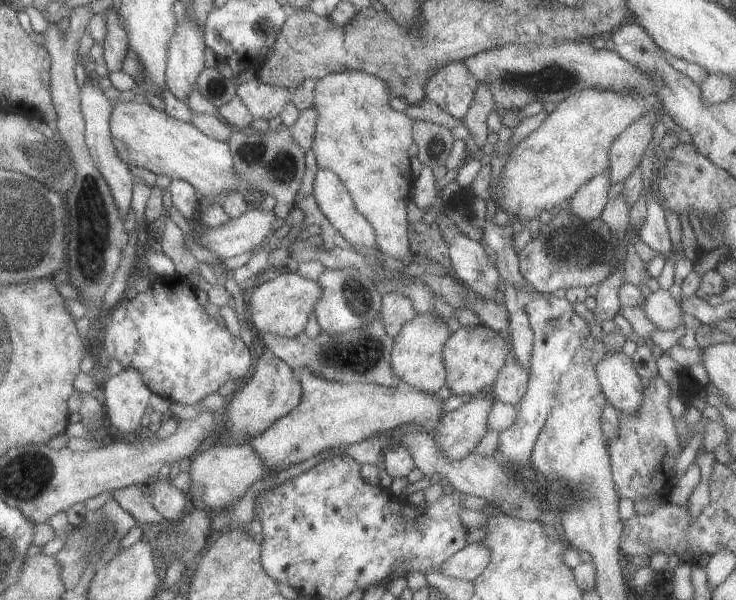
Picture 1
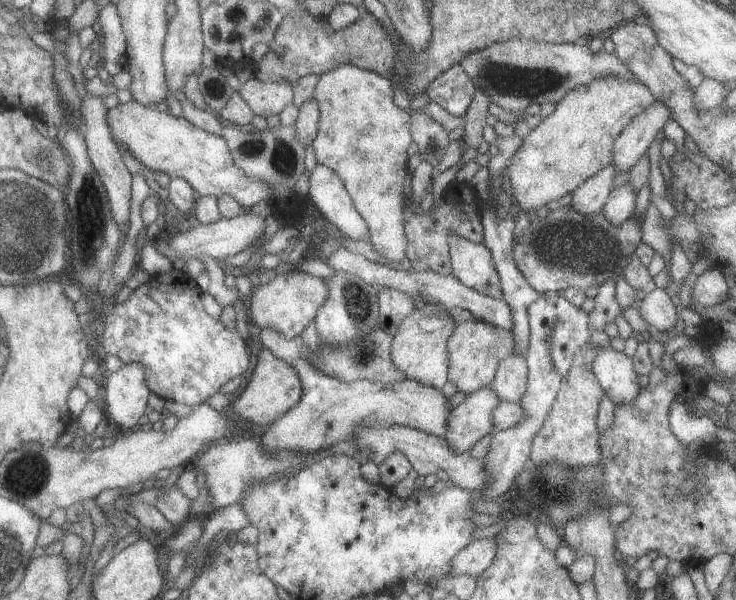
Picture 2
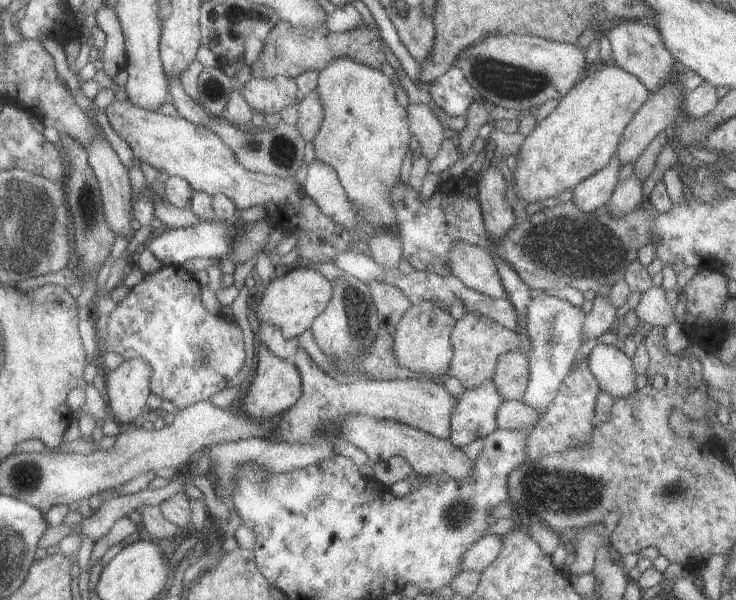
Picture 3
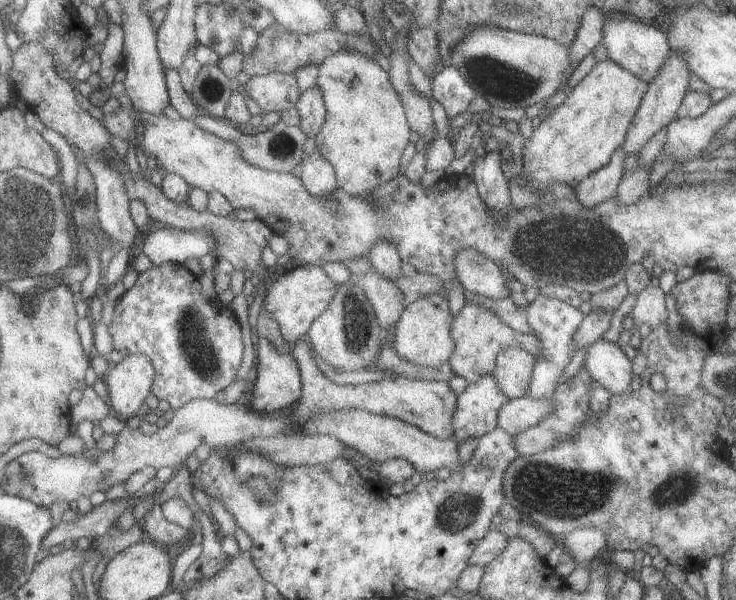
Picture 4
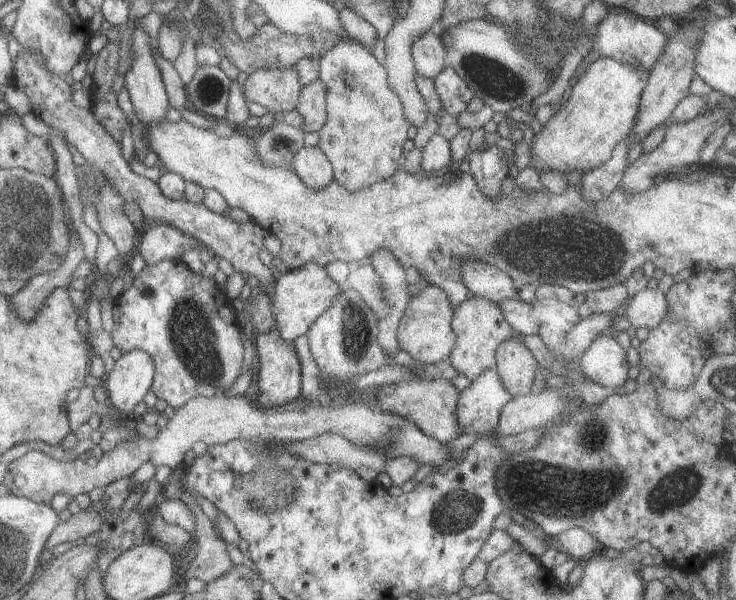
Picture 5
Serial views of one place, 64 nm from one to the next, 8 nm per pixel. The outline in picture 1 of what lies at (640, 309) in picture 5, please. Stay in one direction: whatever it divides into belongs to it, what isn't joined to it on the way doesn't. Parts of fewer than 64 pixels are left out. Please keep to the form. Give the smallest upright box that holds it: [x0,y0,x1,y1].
[642,289,683,330]

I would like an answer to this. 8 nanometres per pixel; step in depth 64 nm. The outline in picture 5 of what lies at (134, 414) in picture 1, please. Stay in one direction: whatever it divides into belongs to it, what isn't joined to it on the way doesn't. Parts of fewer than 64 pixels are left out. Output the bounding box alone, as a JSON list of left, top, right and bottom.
[104,350,157,417]

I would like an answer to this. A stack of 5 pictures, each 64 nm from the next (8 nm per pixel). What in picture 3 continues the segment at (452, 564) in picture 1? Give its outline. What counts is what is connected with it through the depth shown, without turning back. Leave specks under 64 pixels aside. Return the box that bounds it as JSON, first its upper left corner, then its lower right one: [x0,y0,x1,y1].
[460,535,502,572]

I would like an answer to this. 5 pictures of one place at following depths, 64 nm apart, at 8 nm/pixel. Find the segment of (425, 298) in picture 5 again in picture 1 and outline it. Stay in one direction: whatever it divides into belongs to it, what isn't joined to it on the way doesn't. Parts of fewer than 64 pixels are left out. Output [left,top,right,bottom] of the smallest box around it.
[391,314,450,394]

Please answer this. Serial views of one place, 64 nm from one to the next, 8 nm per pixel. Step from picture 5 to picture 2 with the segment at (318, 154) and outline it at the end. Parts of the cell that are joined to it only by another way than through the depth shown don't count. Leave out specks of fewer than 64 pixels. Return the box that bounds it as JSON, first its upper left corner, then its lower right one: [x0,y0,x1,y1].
[307,164,371,242]

